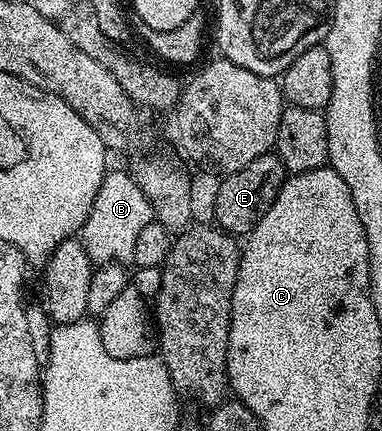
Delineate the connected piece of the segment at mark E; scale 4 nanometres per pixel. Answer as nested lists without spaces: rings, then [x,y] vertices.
[[[267,153],[248,161],[244,169],[229,172],[226,179],[214,191],[214,219],[227,235],[245,237],[250,230],[266,217],[271,205],[276,201],[280,189],[285,185],[288,172],[282,158],[276,153]]]

